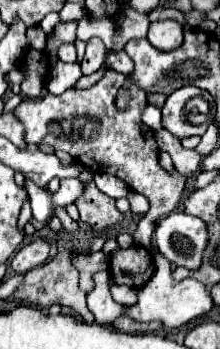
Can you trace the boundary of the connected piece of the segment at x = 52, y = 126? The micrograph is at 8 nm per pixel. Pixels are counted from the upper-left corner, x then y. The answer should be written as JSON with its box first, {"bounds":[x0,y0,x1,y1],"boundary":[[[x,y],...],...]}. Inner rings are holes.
{"bounds":[16,79,186,249],"boundary":[[[100,79],[90,89],[68,89],[62,95],[46,95],[44,99],[24,99],[16,109],[16,117],[26,127],[26,143],[38,145],[40,141],[52,145],[54,149],[70,153],[92,173],[110,173],[118,179],[126,181],[126,185],[142,193],[150,201],[150,211],[146,219],[138,223],[134,231],[134,243],[150,249],[152,247],[152,231],[156,219],[160,215],[168,215],[174,211],[186,187],[186,177],[178,173],[168,173],[158,163],[158,147],[152,133],[142,129],[140,113],[148,105],[146,93],[136,89],[136,85],[128,85],[128,93],[132,93],[132,101],[128,101],[128,109],[116,109],[116,93],[120,85],[128,85],[128,79]]]}

